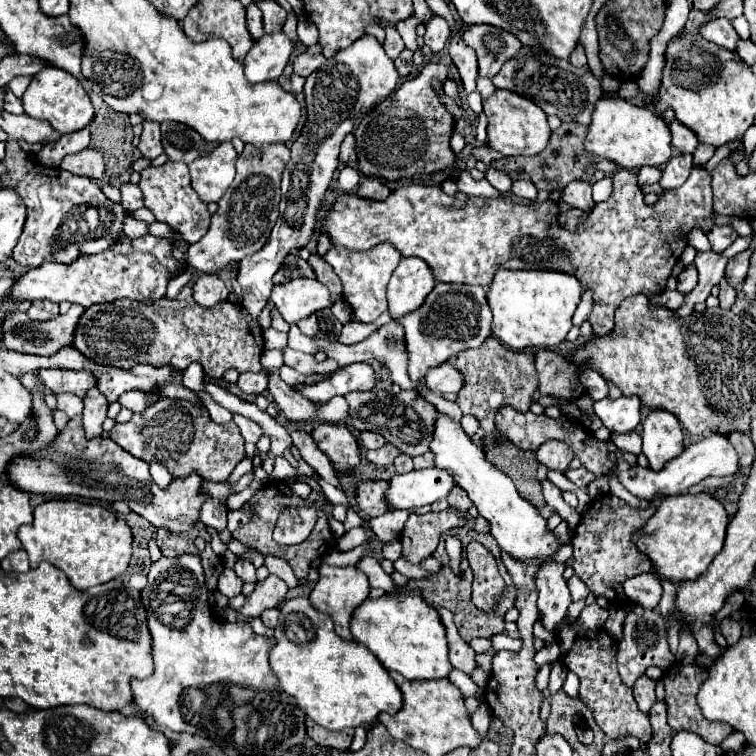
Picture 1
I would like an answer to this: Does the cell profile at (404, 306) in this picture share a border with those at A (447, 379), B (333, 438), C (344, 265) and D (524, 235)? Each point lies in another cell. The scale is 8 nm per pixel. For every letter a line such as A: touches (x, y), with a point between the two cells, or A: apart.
A: apart
B: apart
C: touches (388, 283)
D: touches (424, 262)

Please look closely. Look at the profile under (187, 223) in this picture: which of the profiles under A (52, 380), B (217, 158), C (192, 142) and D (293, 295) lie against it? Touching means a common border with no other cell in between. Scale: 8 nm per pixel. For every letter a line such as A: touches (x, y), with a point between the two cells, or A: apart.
A: apart
B: touches (193, 188)
C: touches (179, 161)
D: apart

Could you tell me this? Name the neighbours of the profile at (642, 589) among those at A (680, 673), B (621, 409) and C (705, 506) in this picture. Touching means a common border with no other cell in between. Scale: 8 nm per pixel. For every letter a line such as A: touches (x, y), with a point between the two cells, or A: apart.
A: apart
B: apart
C: touches (655, 575)

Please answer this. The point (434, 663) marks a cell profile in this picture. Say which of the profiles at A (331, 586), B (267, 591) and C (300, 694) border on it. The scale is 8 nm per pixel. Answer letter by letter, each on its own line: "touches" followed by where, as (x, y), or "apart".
A: touches (351, 618)
B: apart
C: touches (372, 654)

